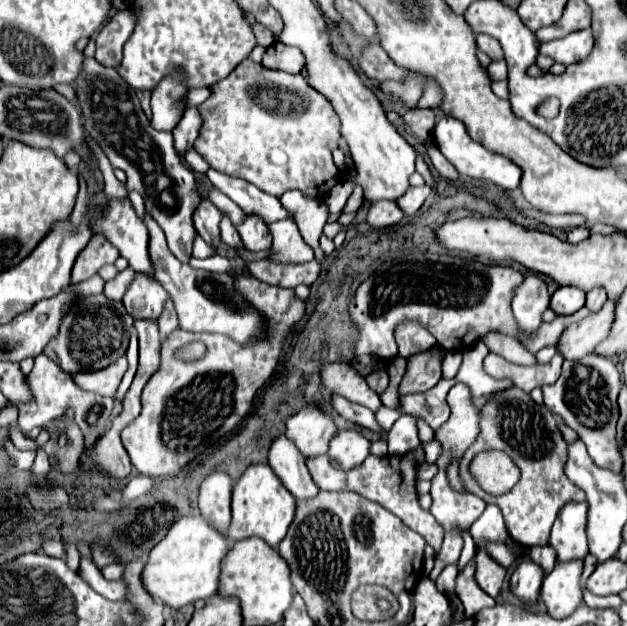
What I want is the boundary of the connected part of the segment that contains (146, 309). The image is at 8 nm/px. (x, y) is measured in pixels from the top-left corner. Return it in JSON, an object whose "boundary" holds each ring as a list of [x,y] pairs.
{"boundary":[[[136,272],[132,284],[128,284],[128,292],[124,294],[122,304],[134,320],[158,320],[166,298],[168,292],[160,286],[158,280],[148,280],[148,276],[140,276],[140,272]]]}

